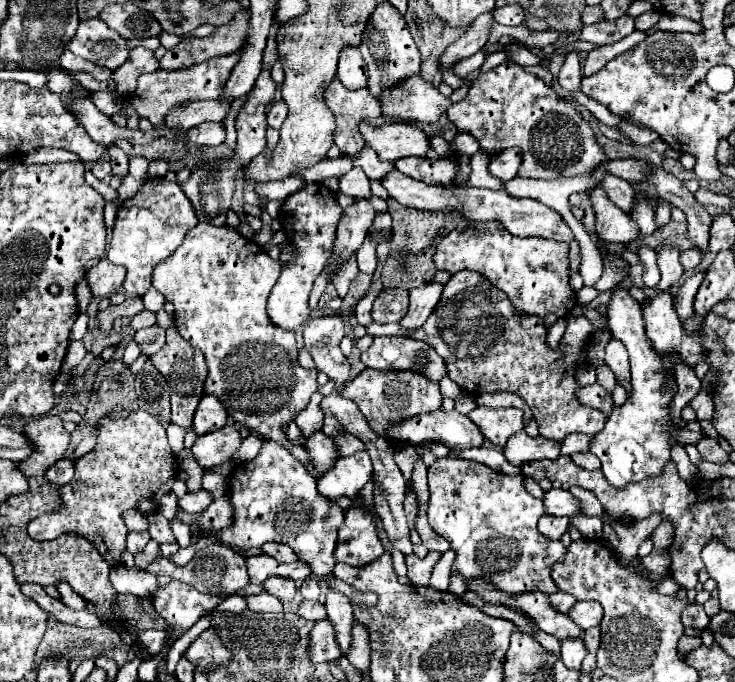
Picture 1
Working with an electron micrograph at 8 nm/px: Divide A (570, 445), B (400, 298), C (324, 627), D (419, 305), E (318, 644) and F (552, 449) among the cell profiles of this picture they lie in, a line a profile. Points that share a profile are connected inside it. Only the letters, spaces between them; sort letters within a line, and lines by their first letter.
A
B
C E
D
F

